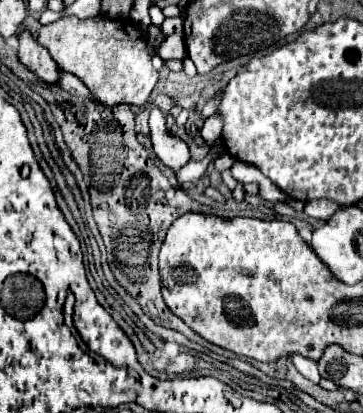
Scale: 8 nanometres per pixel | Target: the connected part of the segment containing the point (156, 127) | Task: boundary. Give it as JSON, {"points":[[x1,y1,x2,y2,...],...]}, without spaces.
{"points":[[160,107,150,109,148,127,150,127,150,141,154,145,154,153,158,155,158,159,164,165,168,165,172,171,178,171,182,165,188,163,190,151,188,151,186,143,182,143,180,139,170,135,170,131,166,127,166,117,162,115]]}

